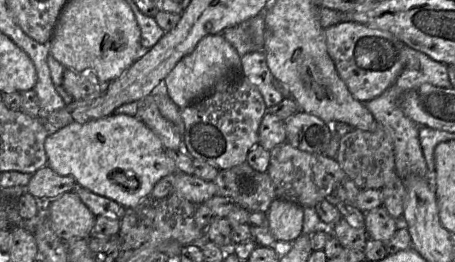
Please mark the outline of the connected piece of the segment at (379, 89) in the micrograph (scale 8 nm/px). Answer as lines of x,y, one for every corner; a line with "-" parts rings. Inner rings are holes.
341,22
326,28
324,33
325,33
325,41
328,47
329,54
334,62
335,68
340,78
345,83
352,96
355,99
359,100
360,102
369,101
380,96
386,89
388,89
394,83
395,79
398,77
399,73
402,70
402,47
405,47
407,45
401,42
392,33
388,31
372,28
356,22

